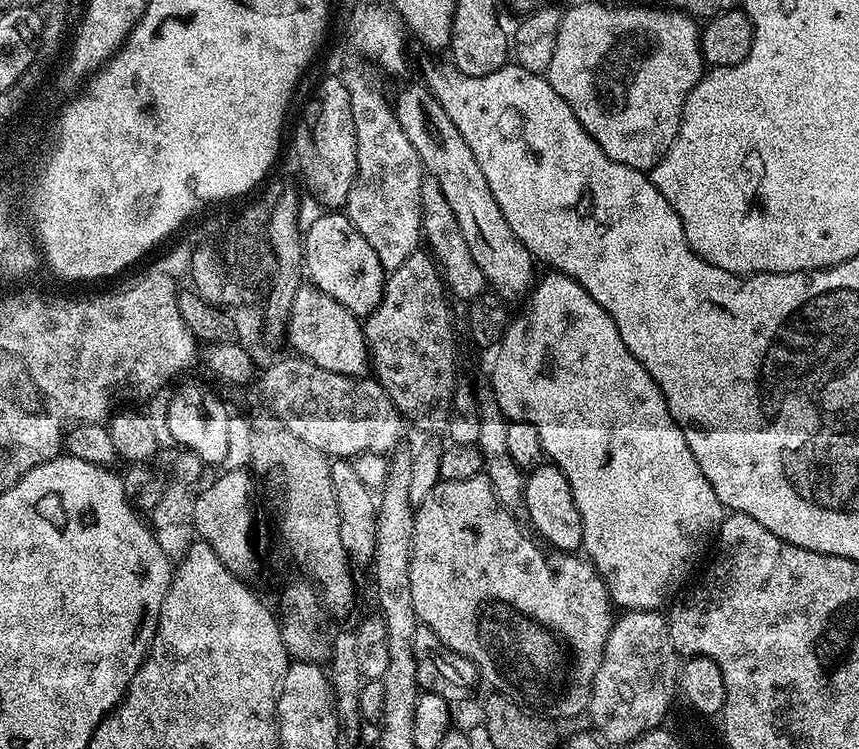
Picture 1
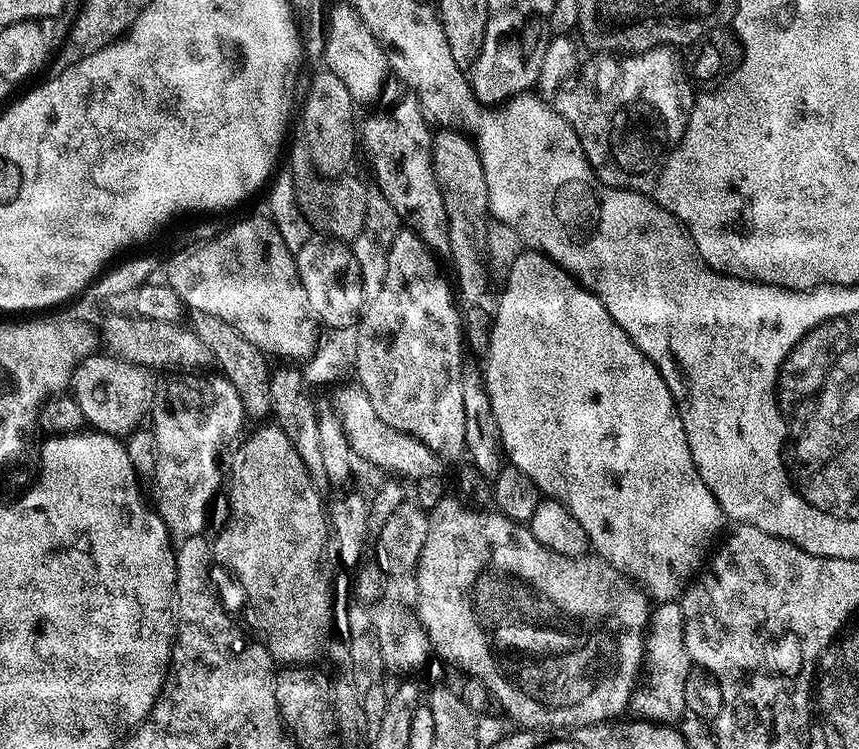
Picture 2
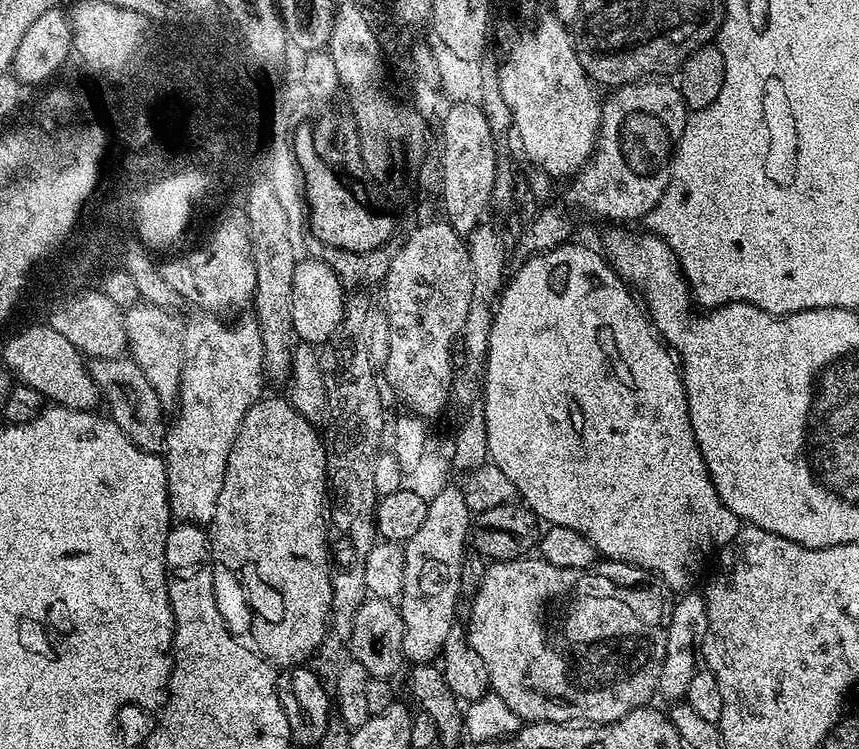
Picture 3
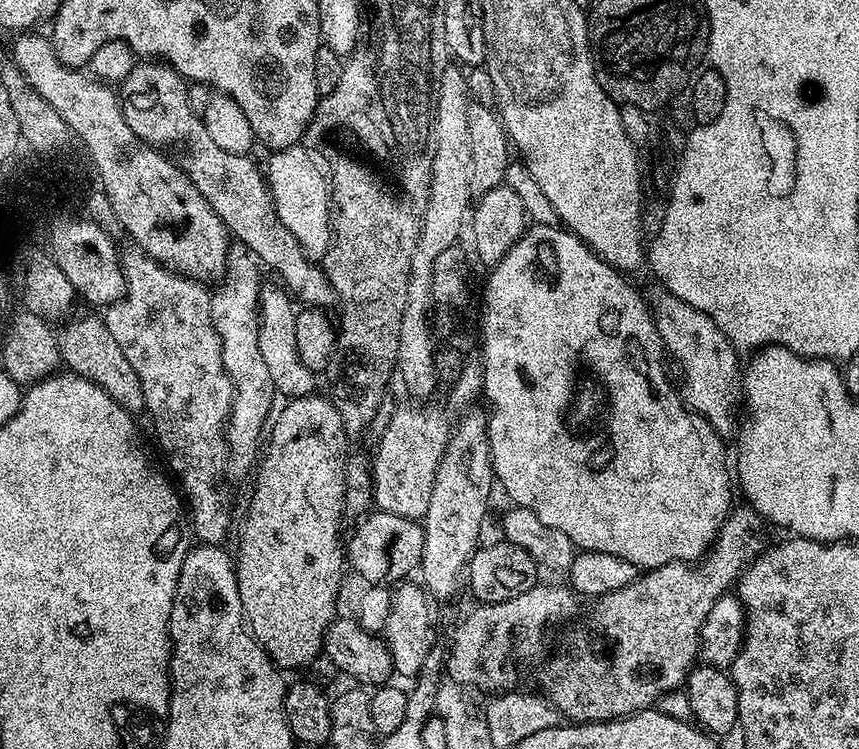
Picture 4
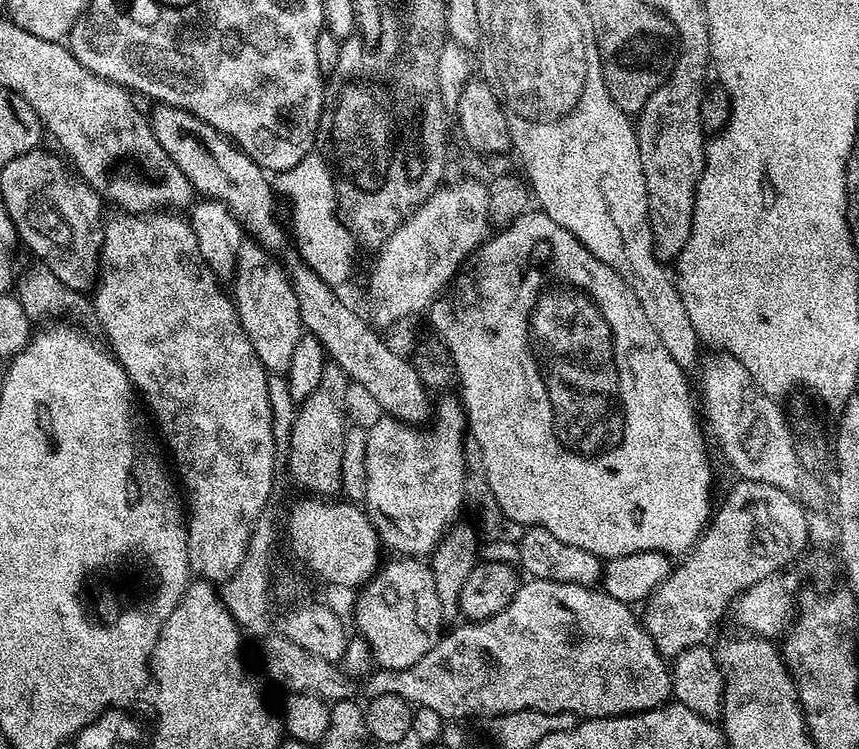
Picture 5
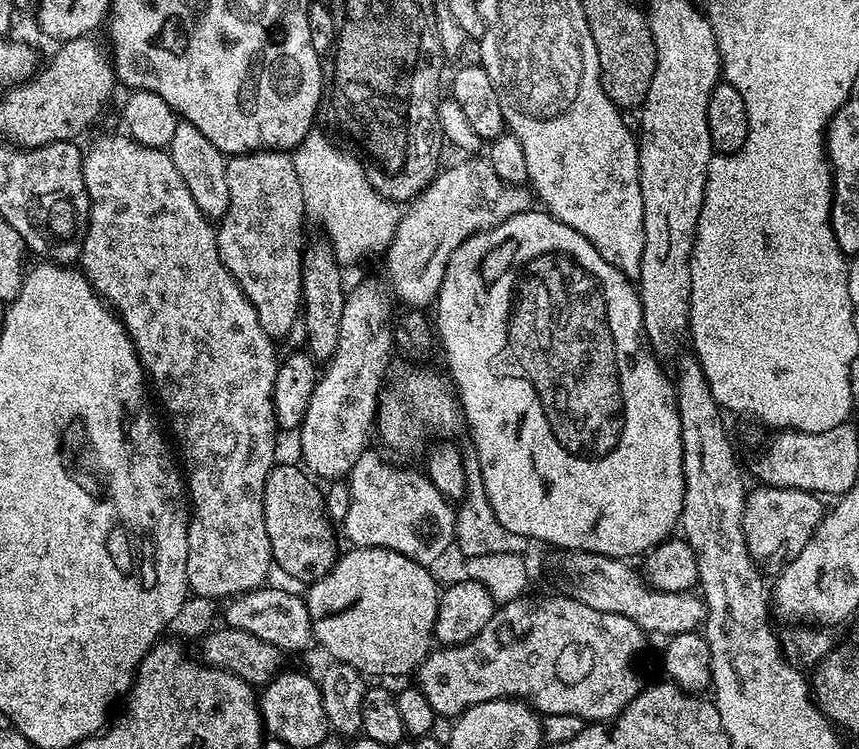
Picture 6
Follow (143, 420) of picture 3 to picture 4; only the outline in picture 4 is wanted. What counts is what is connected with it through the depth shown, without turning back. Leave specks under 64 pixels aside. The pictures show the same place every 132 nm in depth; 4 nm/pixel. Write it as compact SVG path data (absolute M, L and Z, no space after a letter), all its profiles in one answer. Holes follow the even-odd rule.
M97 315L80 316L77 320L71 320L69 319L63 325L65 328L59 329L58 332L63 367L71 375L84 376L102 390L106 390L106 394L110 394L110 398L114 398L114 402L118 402L118 406L122 406L127 412L143 413L145 406L142 382L138 382L138 374L134 374L134 366L130 366L126 354L122 354L122 346L118 346L118 341L114 339L114 334L110 334L103 319Z

